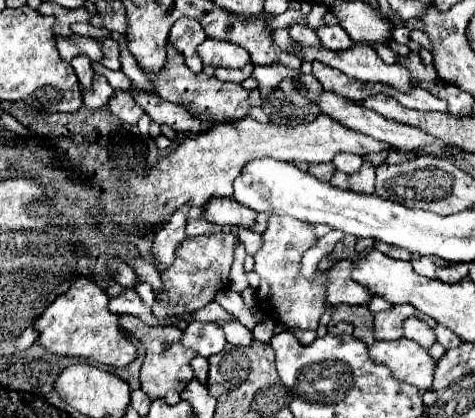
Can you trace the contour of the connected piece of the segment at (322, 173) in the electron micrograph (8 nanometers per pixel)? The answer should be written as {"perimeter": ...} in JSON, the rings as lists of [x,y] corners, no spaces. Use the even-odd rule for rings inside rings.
{"perimeter":[[[322,163],[322,165],[308,165],[308,173],[314,175],[320,181],[330,181],[330,175],[334,173],[332,163]]]}

